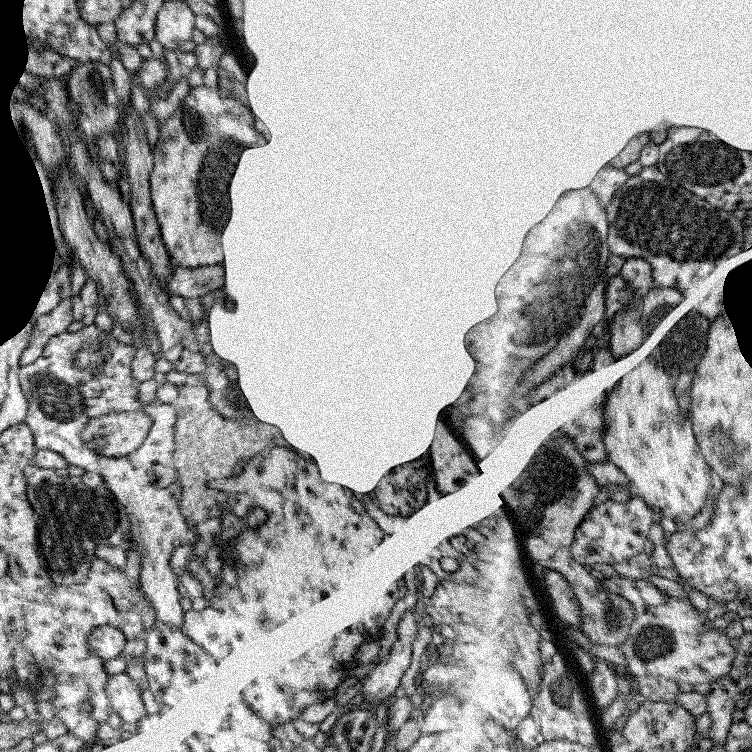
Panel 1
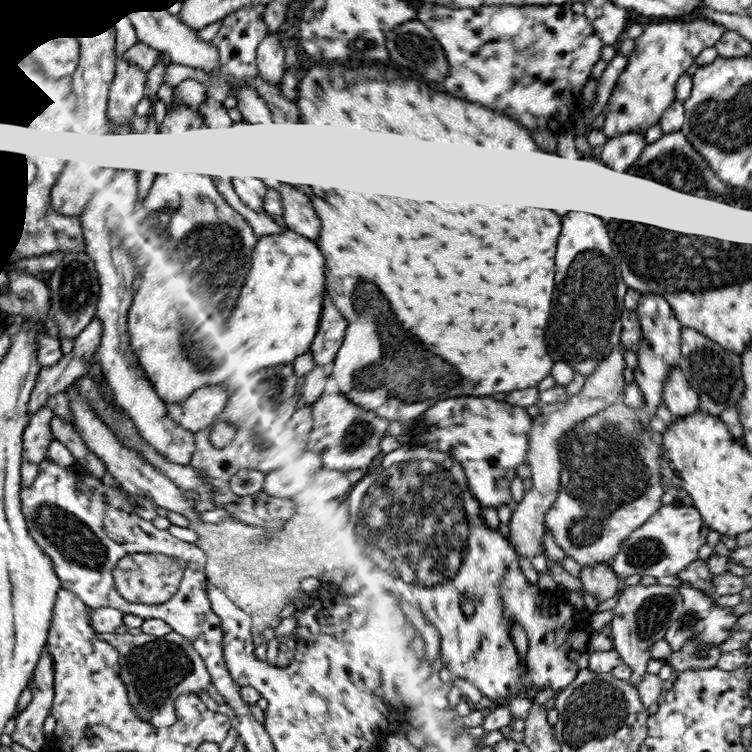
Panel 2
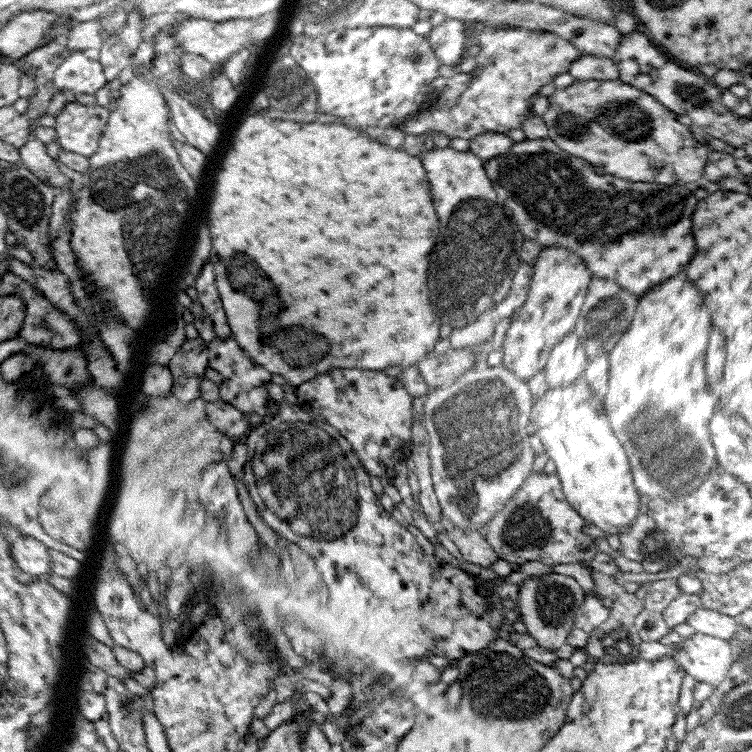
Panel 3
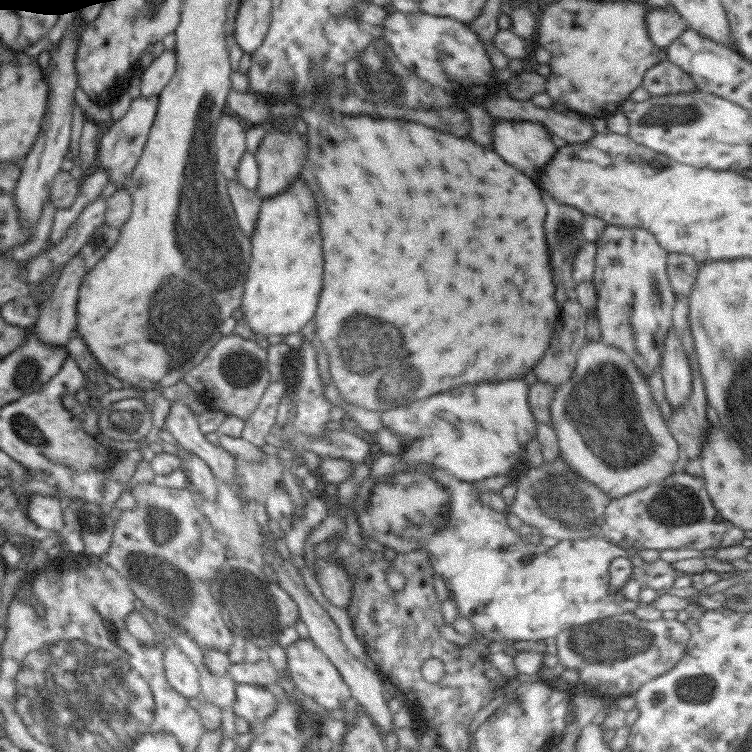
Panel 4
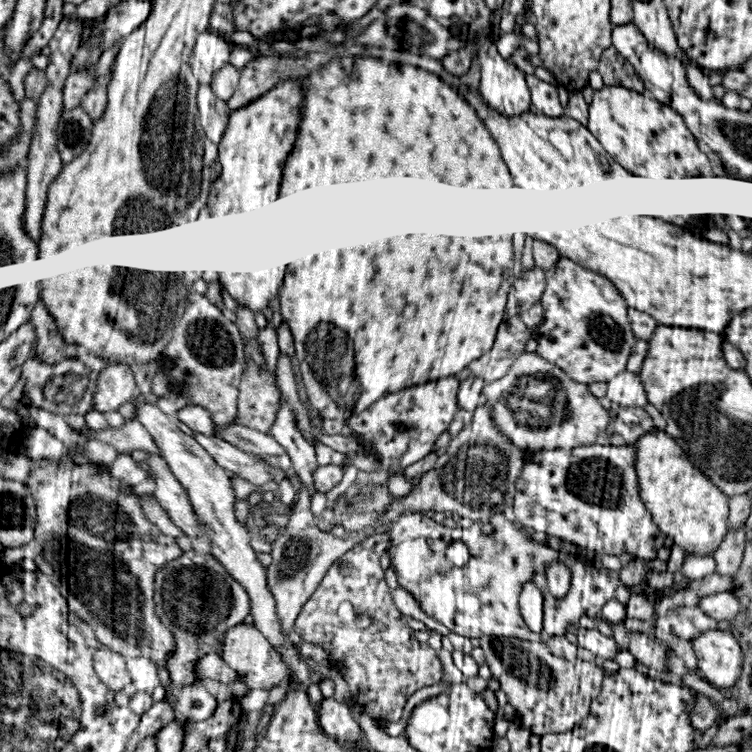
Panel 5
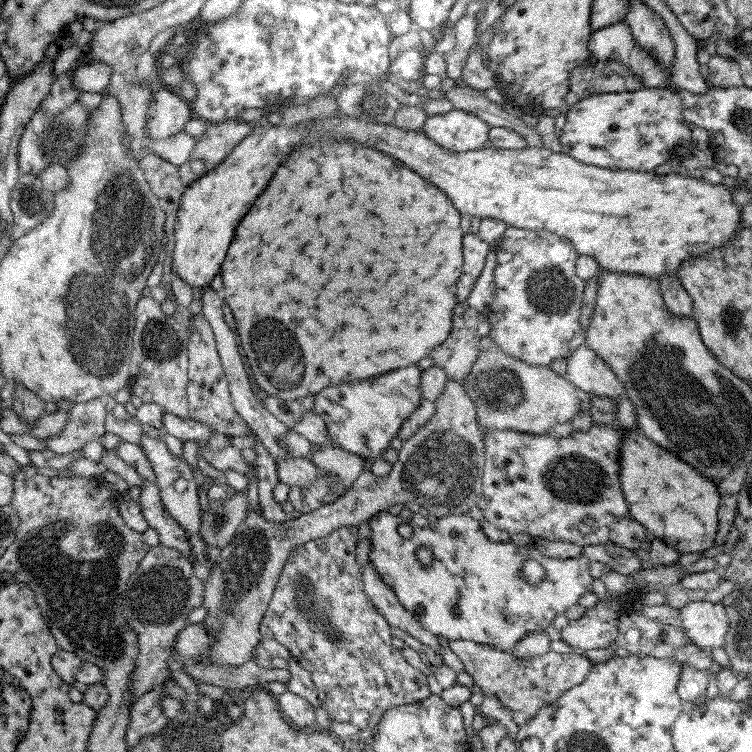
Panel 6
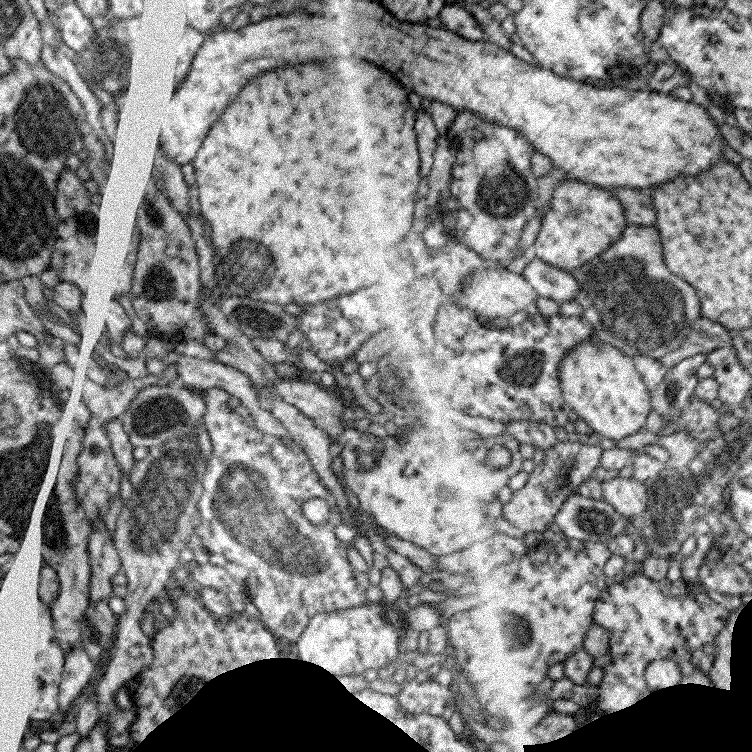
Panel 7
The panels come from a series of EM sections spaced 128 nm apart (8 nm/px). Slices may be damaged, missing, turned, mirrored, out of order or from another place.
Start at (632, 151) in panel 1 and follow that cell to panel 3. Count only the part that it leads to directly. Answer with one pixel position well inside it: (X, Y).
(520, 61)

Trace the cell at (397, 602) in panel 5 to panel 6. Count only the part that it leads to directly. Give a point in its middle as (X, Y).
(382, 597)

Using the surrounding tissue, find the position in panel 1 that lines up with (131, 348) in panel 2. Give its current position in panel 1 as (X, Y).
(151, 219)

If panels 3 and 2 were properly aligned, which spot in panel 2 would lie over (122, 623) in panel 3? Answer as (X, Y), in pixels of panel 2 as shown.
(239, 663)

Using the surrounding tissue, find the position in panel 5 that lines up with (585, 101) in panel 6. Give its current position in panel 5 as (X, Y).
(608, 87)

